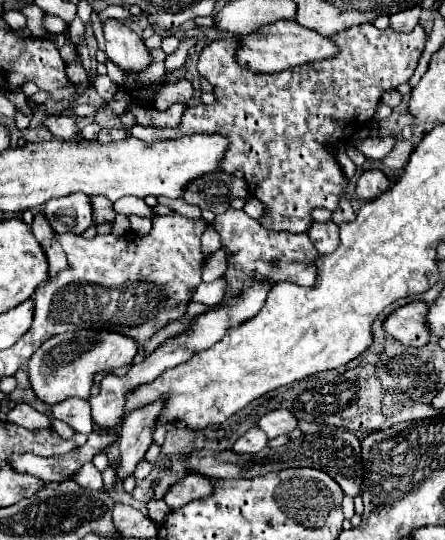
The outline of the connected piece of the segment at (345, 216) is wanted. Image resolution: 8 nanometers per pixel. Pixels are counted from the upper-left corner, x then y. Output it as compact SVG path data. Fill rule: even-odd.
M342 198L340 202L340 210L336 210L336 214L332 214L332 220L336 224L341 224L342 222L351 222L356 218L356 214L352 209L350 202L346 202L346 198Z

